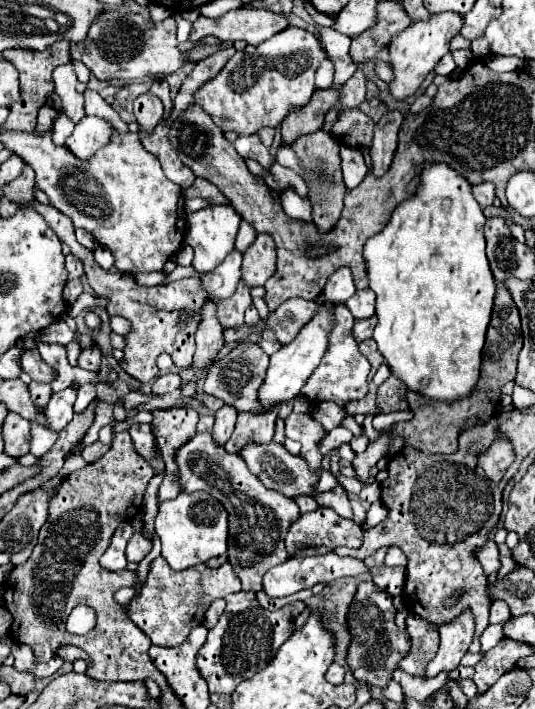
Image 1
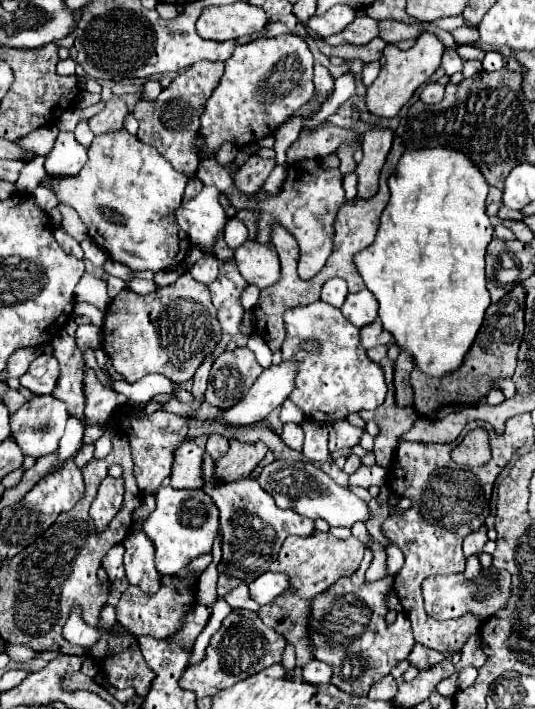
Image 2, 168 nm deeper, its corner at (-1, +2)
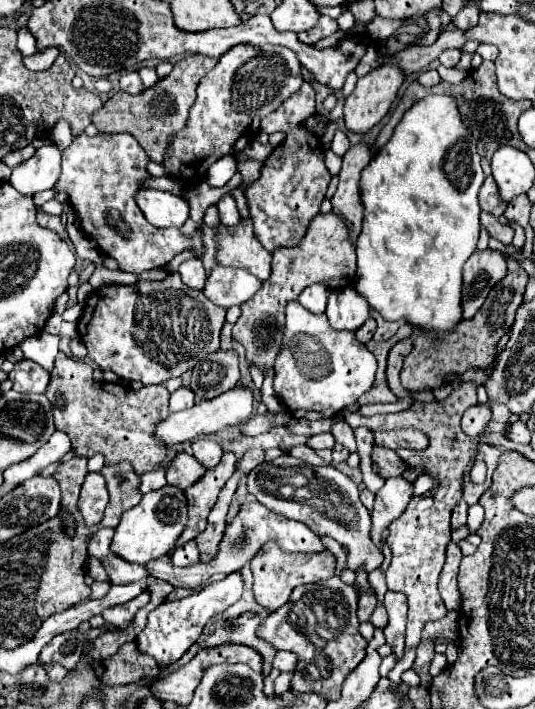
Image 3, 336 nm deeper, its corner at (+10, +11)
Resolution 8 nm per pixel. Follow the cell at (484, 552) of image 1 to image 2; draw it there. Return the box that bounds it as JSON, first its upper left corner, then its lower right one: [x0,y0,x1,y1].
[464,526,488,556]

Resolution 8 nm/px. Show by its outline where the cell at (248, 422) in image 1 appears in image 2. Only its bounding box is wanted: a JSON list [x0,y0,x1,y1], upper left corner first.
[216,440,266,480]

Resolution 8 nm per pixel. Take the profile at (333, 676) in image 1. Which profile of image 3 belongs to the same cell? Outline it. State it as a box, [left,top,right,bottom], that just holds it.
[271,651,295,673]

